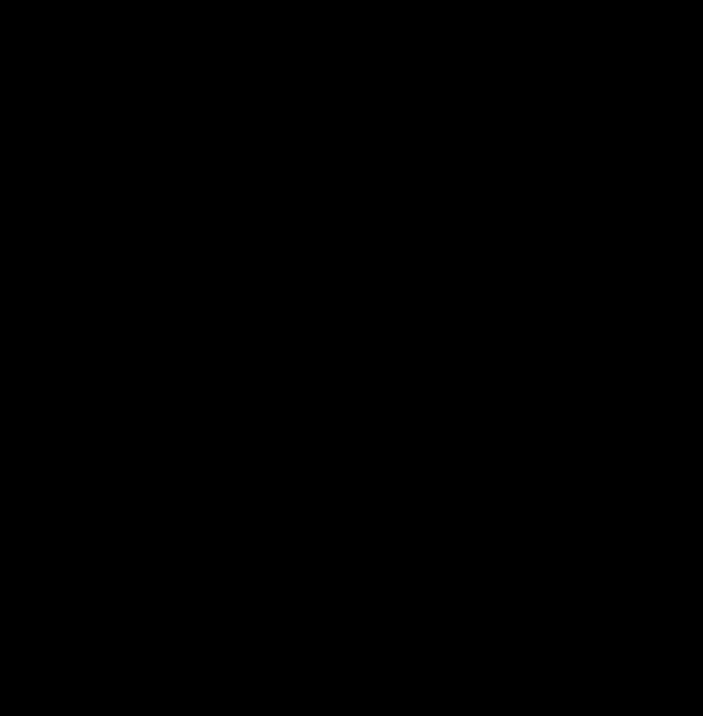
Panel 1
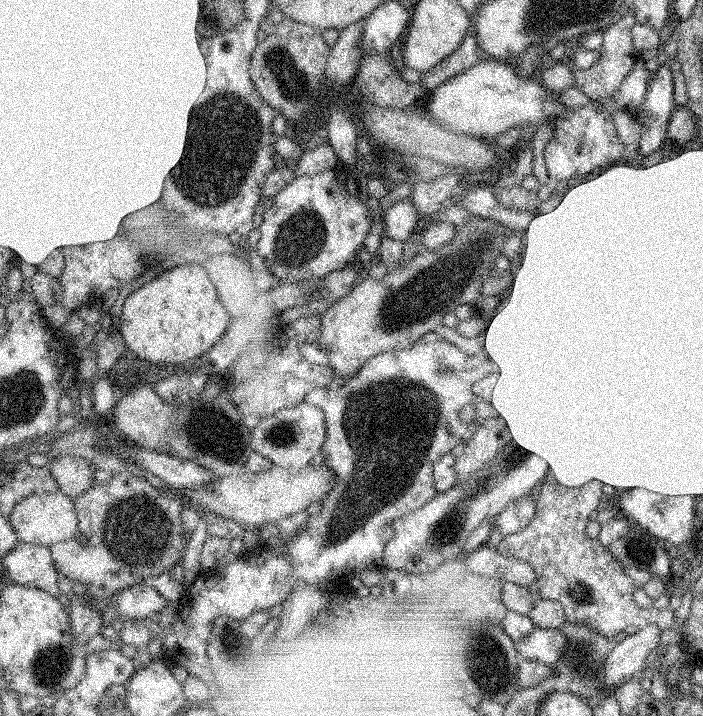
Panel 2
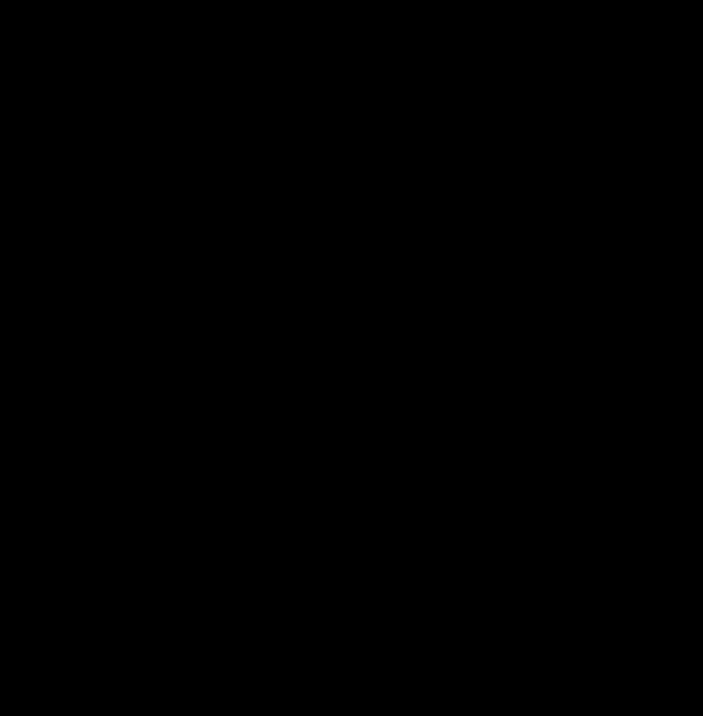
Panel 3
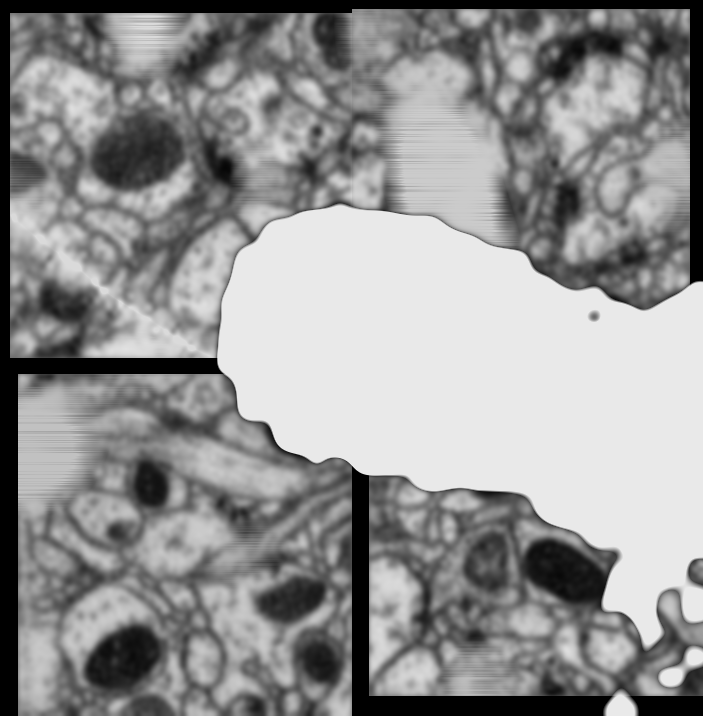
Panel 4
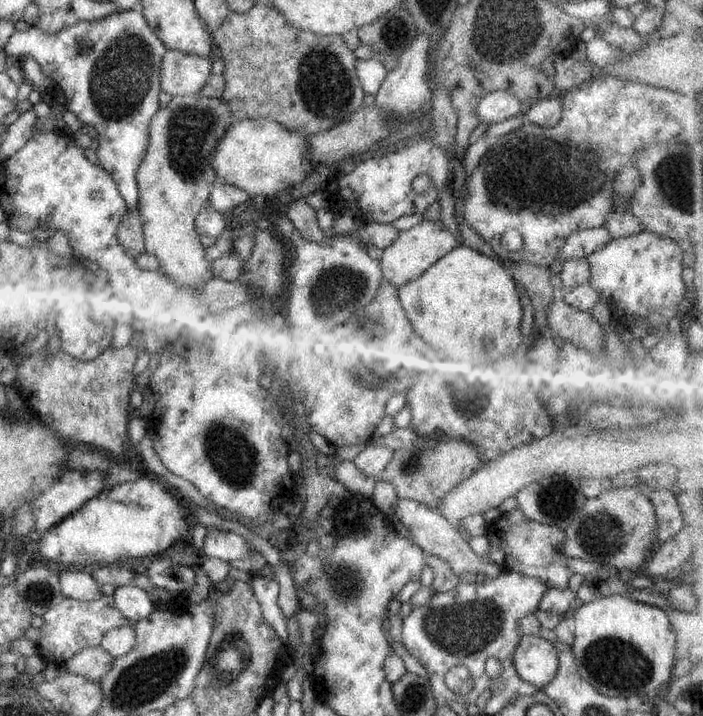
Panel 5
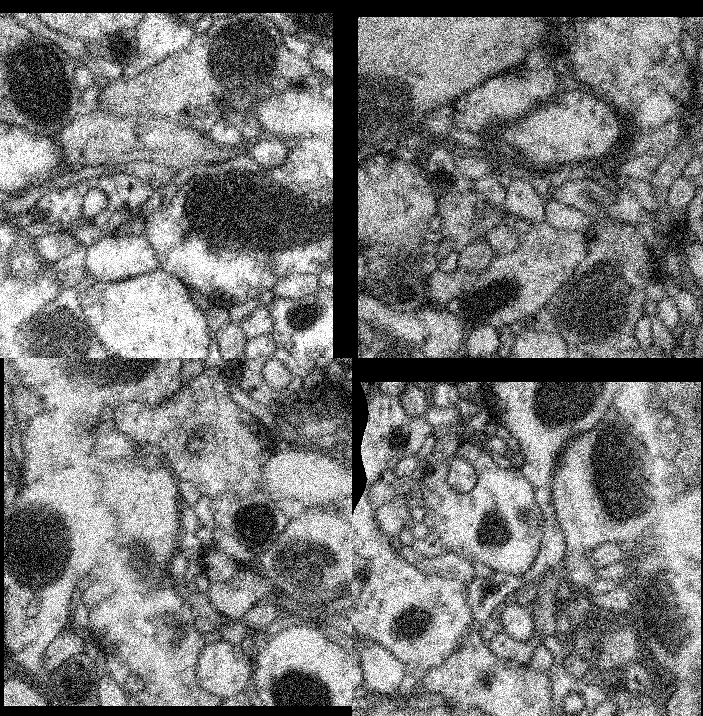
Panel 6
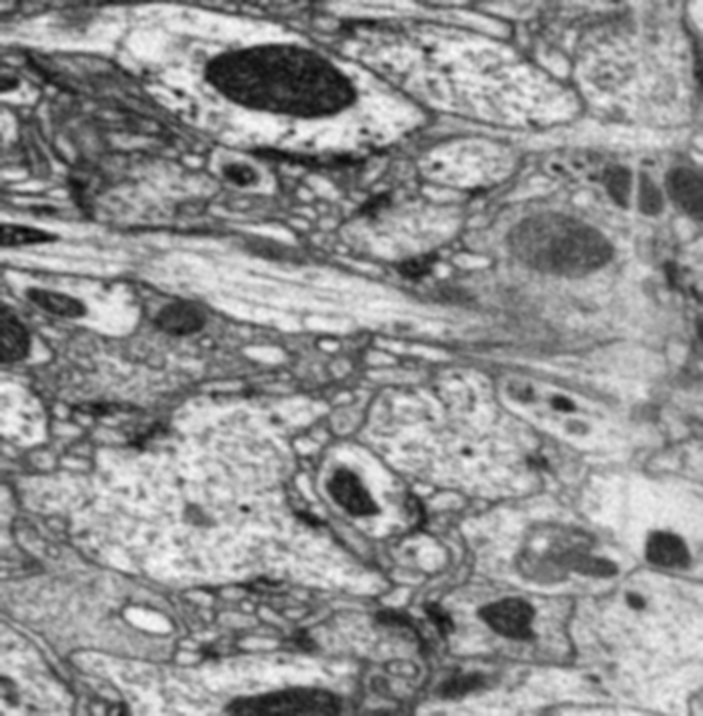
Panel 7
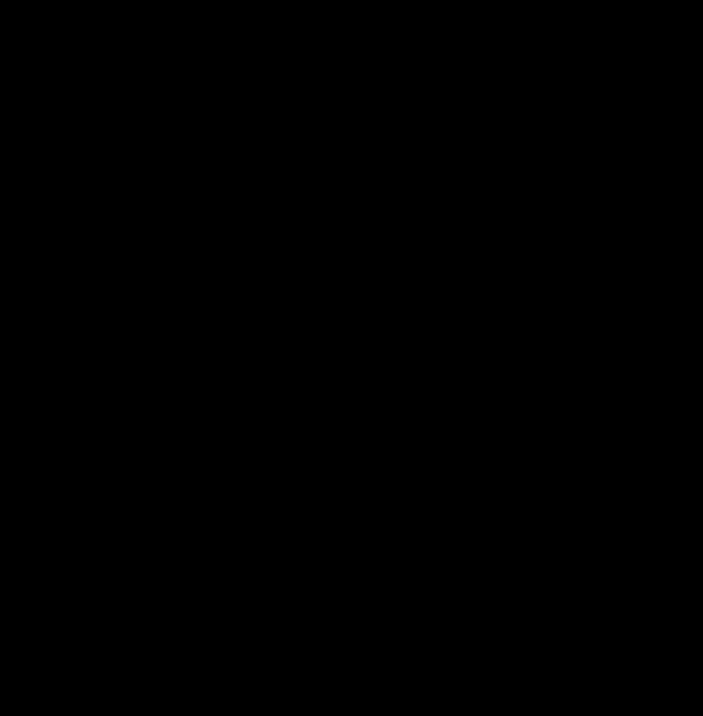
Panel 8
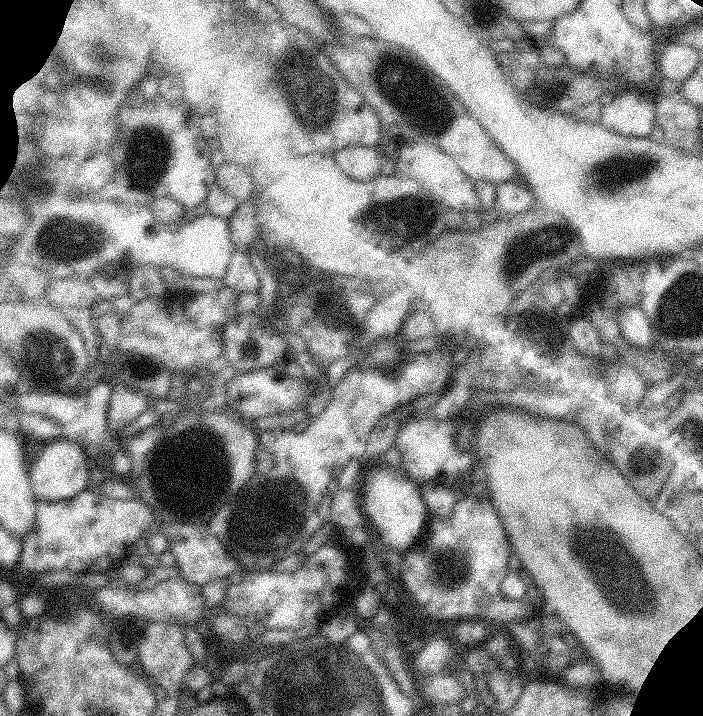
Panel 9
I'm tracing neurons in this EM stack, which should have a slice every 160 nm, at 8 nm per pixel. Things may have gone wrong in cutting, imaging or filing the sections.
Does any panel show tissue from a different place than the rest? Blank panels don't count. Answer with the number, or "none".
7

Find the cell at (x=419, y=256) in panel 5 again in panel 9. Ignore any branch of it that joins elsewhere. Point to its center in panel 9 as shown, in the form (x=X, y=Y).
(x=364, y=164)

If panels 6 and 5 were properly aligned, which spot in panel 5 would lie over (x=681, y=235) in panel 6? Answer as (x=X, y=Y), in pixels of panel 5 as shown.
(x=293, y=609)

